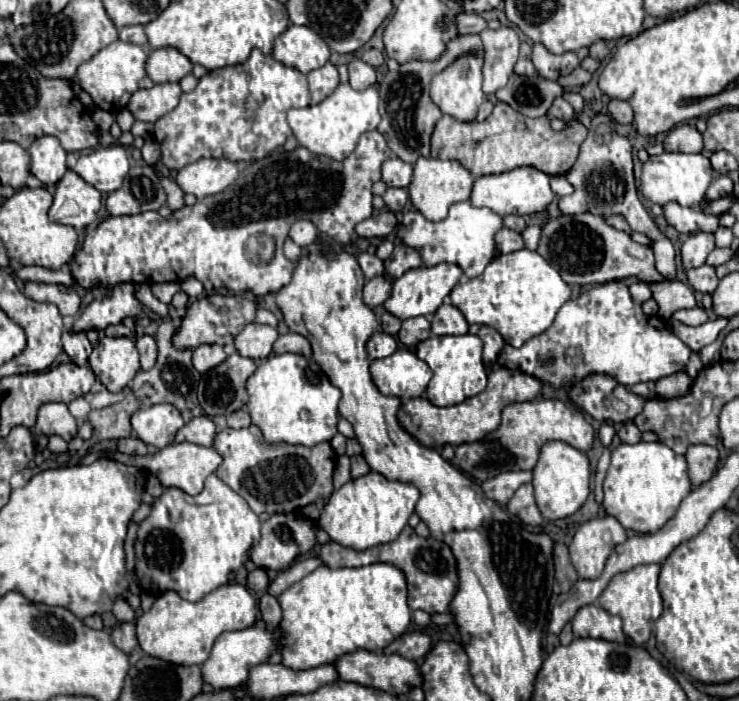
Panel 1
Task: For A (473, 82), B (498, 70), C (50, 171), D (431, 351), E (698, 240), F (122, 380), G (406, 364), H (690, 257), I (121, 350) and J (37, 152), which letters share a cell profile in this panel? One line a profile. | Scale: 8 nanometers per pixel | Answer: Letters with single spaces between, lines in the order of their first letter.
A
B
C J
D
E H
F I
G

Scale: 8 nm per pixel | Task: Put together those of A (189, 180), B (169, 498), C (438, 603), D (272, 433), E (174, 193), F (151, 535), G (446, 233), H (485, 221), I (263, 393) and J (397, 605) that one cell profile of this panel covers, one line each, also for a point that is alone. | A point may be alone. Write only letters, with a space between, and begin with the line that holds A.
A
B F
C
D I
E
G H
J

